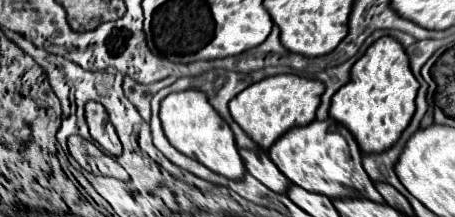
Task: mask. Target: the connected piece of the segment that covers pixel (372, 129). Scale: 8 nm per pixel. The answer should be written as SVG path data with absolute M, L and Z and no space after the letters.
M385 36L369 46L369 50L353 64L351 80L335 92L329 116L355 134L361 152L385 152L399 140L405 124L411 122L417 90L419 82L409 68L409 58L403 46L395 38Z

